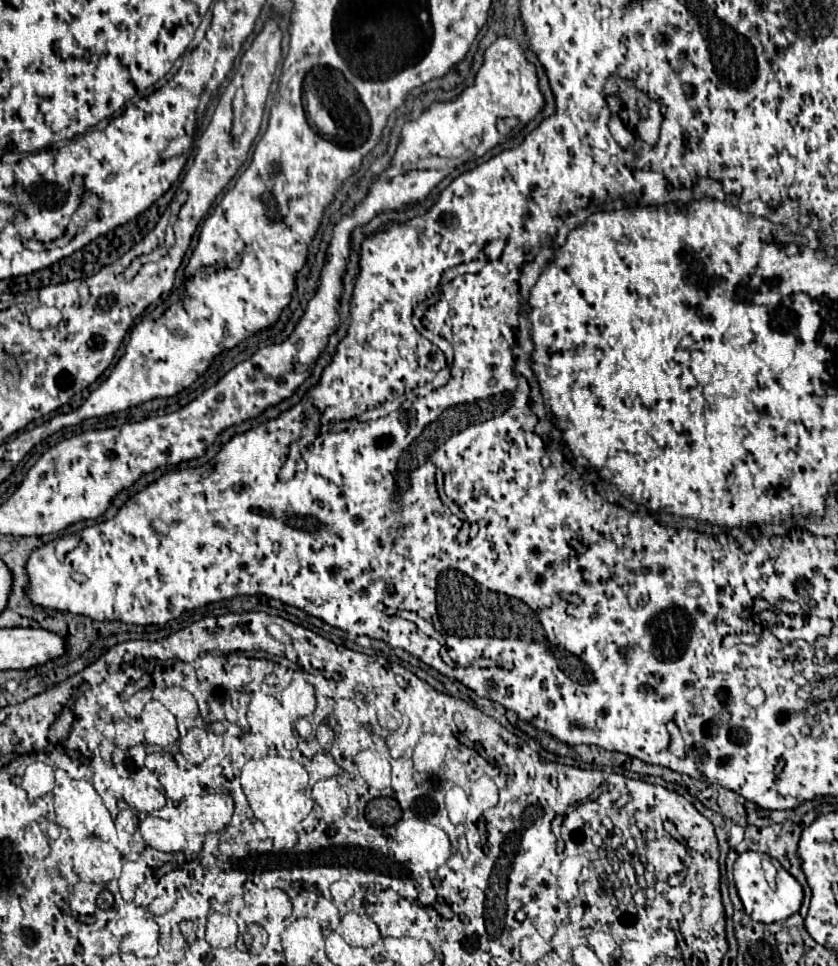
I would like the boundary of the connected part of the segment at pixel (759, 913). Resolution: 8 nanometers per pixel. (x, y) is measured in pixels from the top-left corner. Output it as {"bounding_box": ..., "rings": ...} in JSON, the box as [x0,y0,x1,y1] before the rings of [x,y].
{"bounding_box":[734,852,802,924],"rings":[[[744,852],[738,856],[736,864],[734,864],[734,884],[738,890],[738,896],[744,904],[746,914],[756,920],[756,922],[764,922],[764,924],[772,924],[772,922],[780,922],[784,918],[790,918],[792,914],[796,914],[796,910],[800,910],[802,904],[802,886],[794,880],[794,876],[790,876],[776,860],[772,860],[774,868],[776,868],[776,884],[774,888],[768,886],[762,866],[760,866],[762,854],[760,852]]]}

